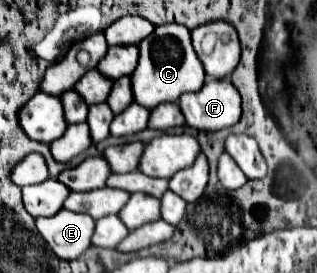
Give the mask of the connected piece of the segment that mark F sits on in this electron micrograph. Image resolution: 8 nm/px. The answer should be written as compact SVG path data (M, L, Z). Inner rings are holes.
M206 79L200 91L184 93L178 105L186 117L186 125L202 131L232 127L242 115L240 93L230 79Z

